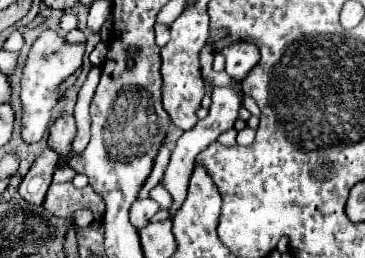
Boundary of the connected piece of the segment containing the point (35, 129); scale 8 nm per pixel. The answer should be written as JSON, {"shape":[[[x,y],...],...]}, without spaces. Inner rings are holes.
{"shape":[[[44,29],[40,37],[32,43],[20,79],[24,143],[36,143],[44,137],[48,123],[52,119],[52,109],[64,97],[64,93],[60,93],[60,85],[82,67],[82,59],[84,59],[84,45],[66,45],[66,41],[54,29]]]}

